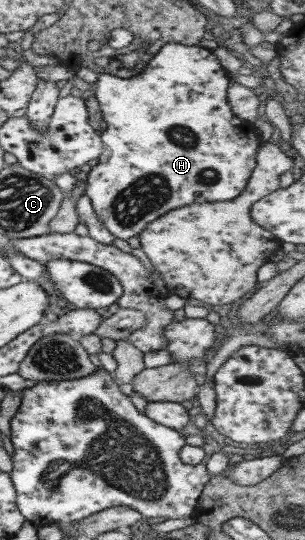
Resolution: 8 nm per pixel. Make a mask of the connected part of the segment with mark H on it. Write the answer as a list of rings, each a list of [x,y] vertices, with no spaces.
[[[165,44],[145,65],[145,69],[131,78],[121,78],[109,73],[98,73],[95,82],[95,97],[99,102],[103,120],[106,121],[106,130],[101,135],[103,144],[98,163],[87,173],[84,182],[84,195],[90,199],[96,218],[100,219],[102,225],[114,235],[115,238],[127,241],[140,236],[144,228],[154,220],[165,216],[168,212],[176,211],[178,208],[190,206],[190,204],[202,204],[202,202],[216,202],[233,200],[240,196],[246,188],[252,171],[256,166],[257,150],[262,144],[262,139],[256,130],[252,129],[249,121],[237,117],[231,109],[227,88],[231,81],[226,69],[220,65],[220,61],[213,51],[200,45]]]

